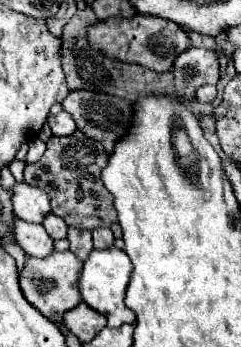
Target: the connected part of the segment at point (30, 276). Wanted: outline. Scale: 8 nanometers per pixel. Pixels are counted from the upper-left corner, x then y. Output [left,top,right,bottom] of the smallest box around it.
[20,252,82,322]

